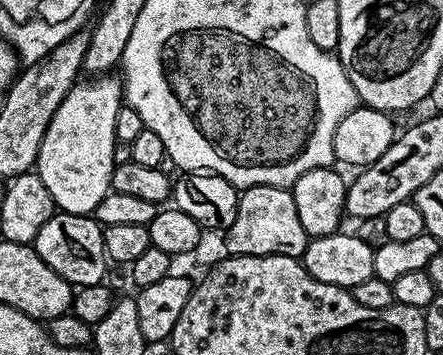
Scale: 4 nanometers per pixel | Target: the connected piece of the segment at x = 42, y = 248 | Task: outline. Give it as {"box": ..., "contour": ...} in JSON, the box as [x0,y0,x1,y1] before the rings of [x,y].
{"box":[31,211,107,288],"contour":[[[57,211],[51,221],[47,221],[43,229],[39,229],[39,237],[31,246],[44,263],[51,265],[51,269],[59,273],[59,277],[72,283],[74,288],[79,288],[106,282],[107,256],[103,245],[104,236],[101,224],[93,215]]]}

